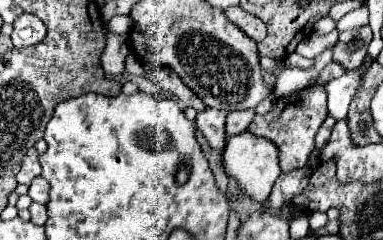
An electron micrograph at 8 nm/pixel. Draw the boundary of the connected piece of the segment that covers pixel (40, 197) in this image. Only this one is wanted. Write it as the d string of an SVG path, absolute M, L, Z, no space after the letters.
M41 177L33 179L31 187L29 187L29 197L35 201L35 203L47 203L49 201L49 183L43 181Z

